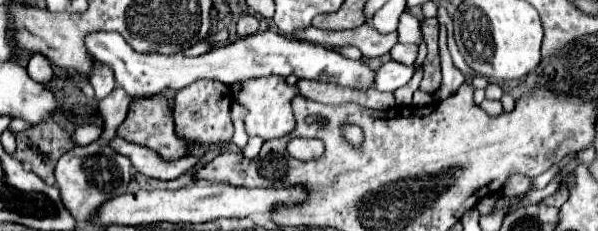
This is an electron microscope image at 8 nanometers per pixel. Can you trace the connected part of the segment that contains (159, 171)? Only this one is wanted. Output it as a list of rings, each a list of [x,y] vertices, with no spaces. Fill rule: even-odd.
[[[118,136],[112,140],[112,144],[114,144],[114,148],[118,148],[118,152],[122,152],[124,156],[130,158],[132,166],[134,166],[140,174],[150,176],[150,178],[174,180],[174,178],[182,176],[184,172],[192,170],[192,168],[196,166],[196,162],[198,162],[198,158],[192,156],[192,154],[188,154],[188,156],[184,156],[184,158],[180,158],[180,160],[168,162],[168,160],[164,160],[162,156],[158,156],[158,152],[152,152],[152,150],[146,148],[146,146],[130,144],[130,142],[126,142],[126,140],[118,138]]]

